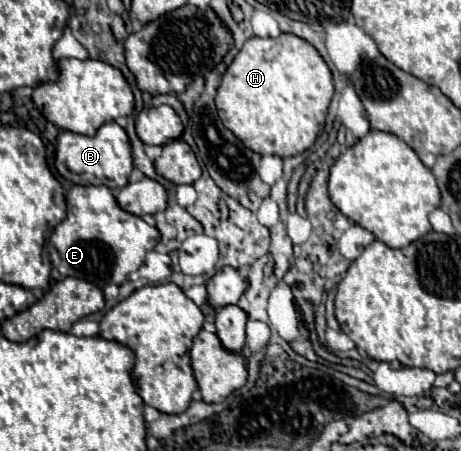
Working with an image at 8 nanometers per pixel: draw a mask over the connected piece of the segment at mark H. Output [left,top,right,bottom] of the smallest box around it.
[217,34,333,158]

